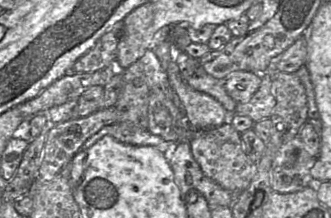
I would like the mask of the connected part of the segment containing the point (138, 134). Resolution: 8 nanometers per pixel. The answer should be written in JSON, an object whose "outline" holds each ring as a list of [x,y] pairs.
{"outline":[[[119,123],[110,124],[101,128],[98,132],[89,137],[82,145],[82,149],[90,148],[103,136],[112,136],[117,141],[124,144],[135,146],[153,146],[161,152],[165,153],[171,146],[175,144],[165,141],[159,136],[151,134],[143,128],[123,128]]]}

